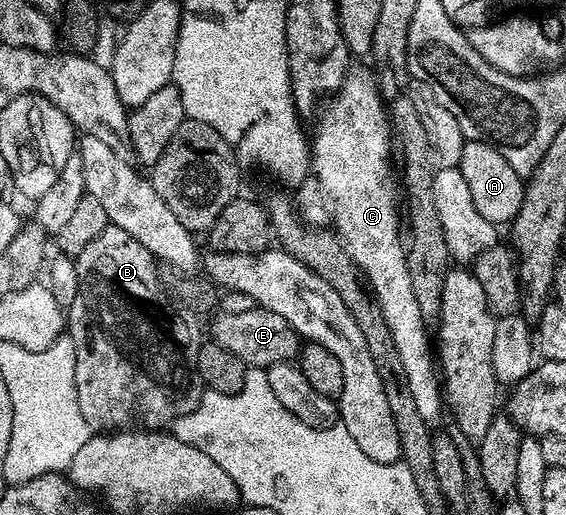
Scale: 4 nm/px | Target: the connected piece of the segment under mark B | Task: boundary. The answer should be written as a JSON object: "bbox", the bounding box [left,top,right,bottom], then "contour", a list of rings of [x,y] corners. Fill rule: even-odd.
{"bbox":[67,226,203,433],"contour":[[[115,226],[103,229],[87,249],[83,249],[77,256],[75,262],[78,271],[78,289],[80,299],[67,308],[67,335],[75,345],[75,393],[79,397],[79,413],[83,413],[83,421],[87,421],[90,432],[93,433],[116,433],[118,431],[159,431],[168,428],[179,417],[191,413],[199,405],[203,384],[199,373],[199,349],[203,342],[201,331],[192,323],[192,318],[183,314],[182,308],[172,301],[167,292],[161,286],[161,274],[158,260],[153,254],[131,233]]]}

